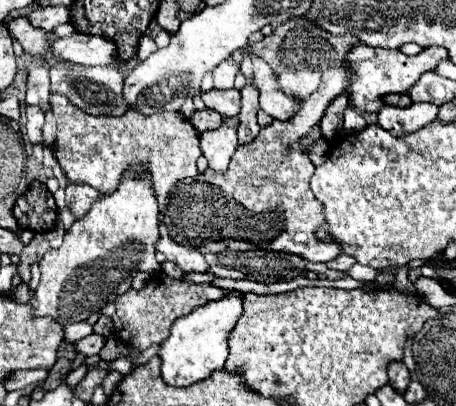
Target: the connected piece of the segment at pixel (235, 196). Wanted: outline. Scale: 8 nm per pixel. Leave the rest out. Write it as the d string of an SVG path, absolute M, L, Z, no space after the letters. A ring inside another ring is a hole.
M336 66L322 72L322 80L316 92L312 92L296 112L296 116L288 122L274 122L260 130L254 144L238 146L234 152L234 158L226 172L206 170L204 174L198 174L192 184L174 184L172 192L168 196L168 204L164 210L164 224L170 232L170 236L184 246L192 246L198 252L238 252L238 250L272 250L272 252L286 252L296 254L308 262L330 262L340 254L340 246L334 240L318 240L316 230L320 228L320 222L324 222L322 204L314 198L310 190L310 178L314 172L314 164L306 156L306 152L300 148L300 138L308 136L308 132L320 124L320 118L324 116L328 104L340 96L348 86L348 68Z

